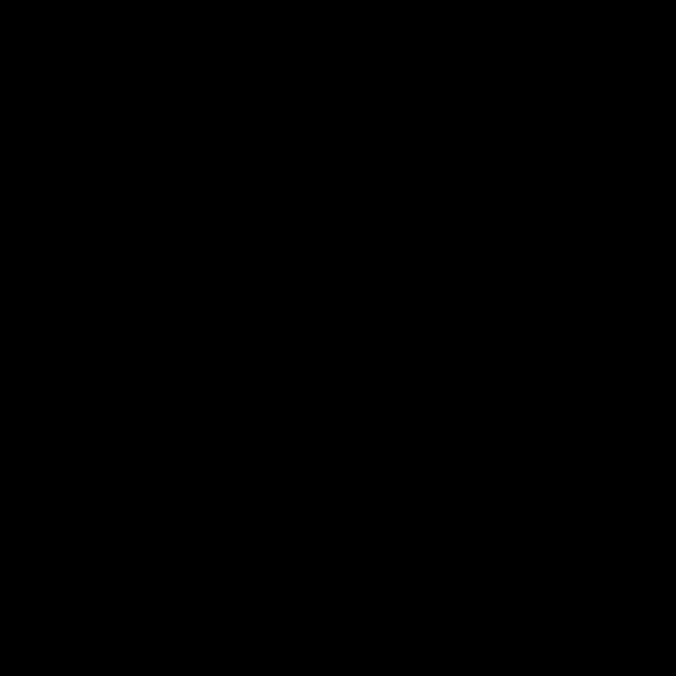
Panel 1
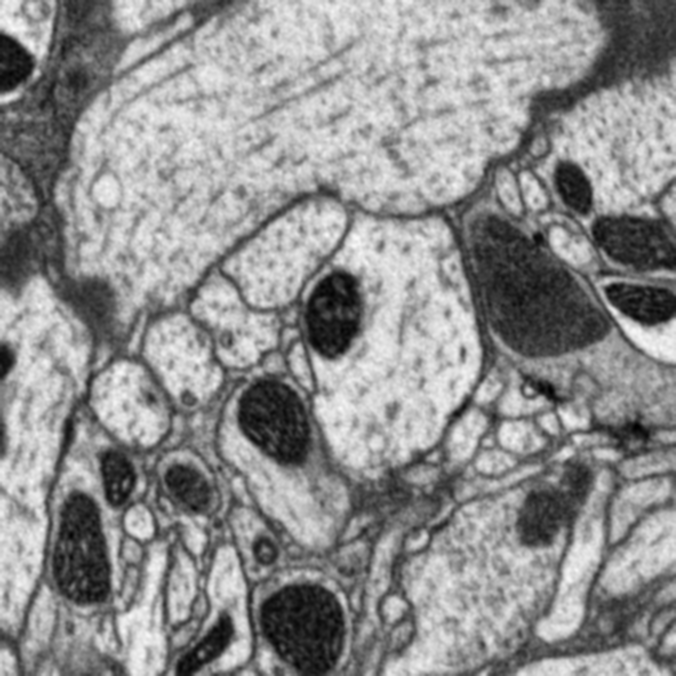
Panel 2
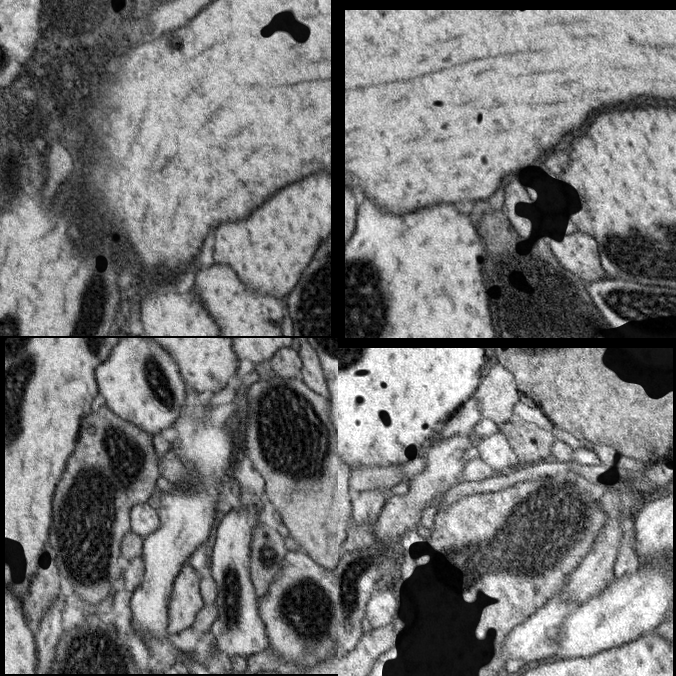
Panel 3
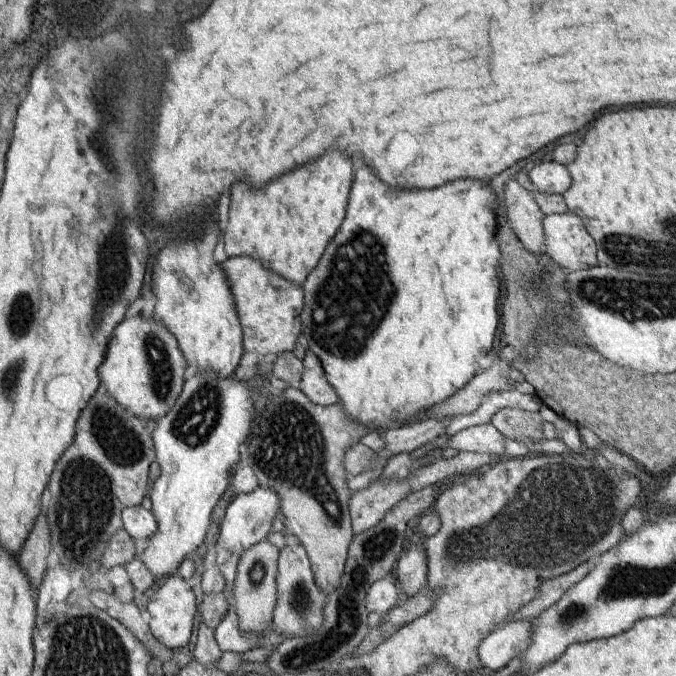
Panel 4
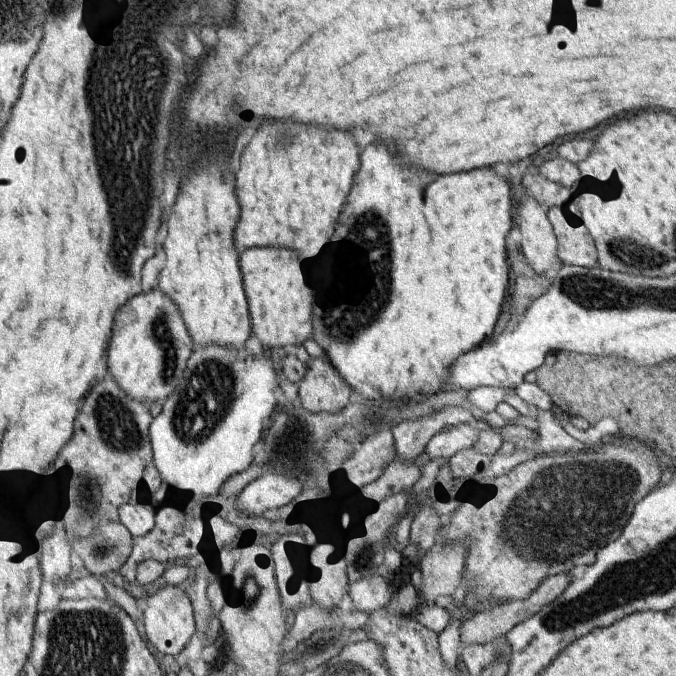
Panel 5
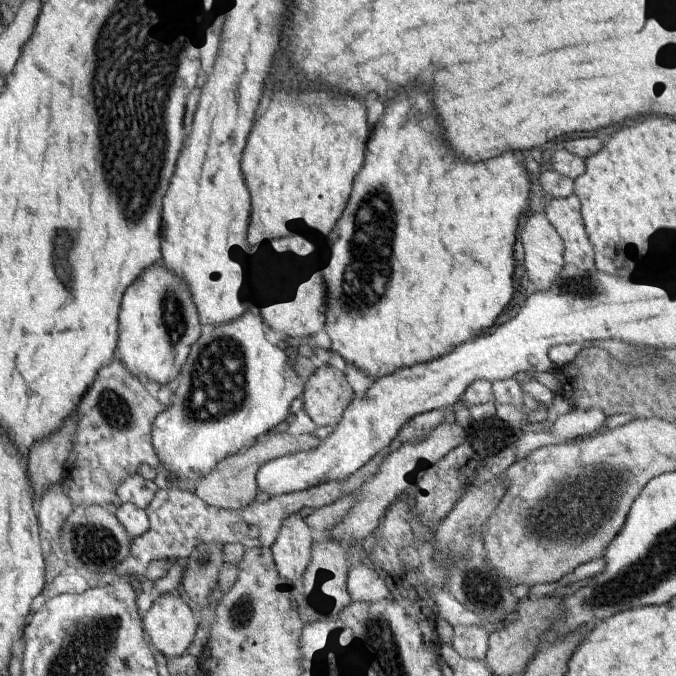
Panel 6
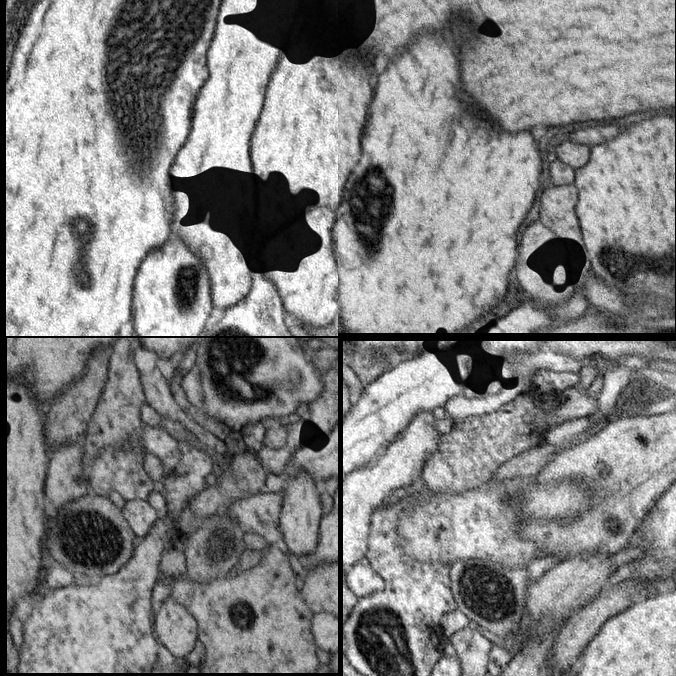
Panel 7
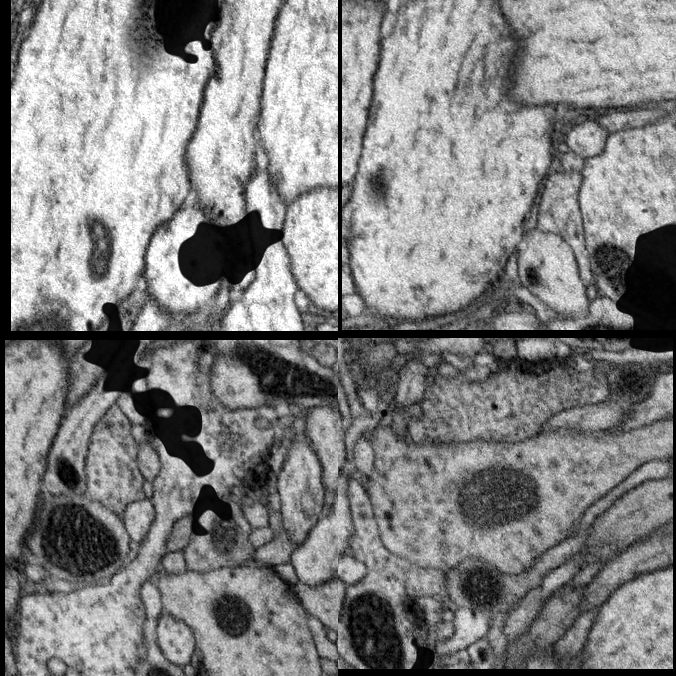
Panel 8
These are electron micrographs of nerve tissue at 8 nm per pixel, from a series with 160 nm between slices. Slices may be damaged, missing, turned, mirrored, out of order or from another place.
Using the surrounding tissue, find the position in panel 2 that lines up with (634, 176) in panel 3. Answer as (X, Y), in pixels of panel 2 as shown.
(627, 167)

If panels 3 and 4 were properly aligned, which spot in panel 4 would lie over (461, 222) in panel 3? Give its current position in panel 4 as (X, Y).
(454, 213)

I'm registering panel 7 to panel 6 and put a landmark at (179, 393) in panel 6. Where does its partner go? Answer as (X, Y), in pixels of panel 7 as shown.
(185, 390)

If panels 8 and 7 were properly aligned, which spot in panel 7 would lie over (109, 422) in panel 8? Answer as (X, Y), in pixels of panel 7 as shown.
(110, 418)

